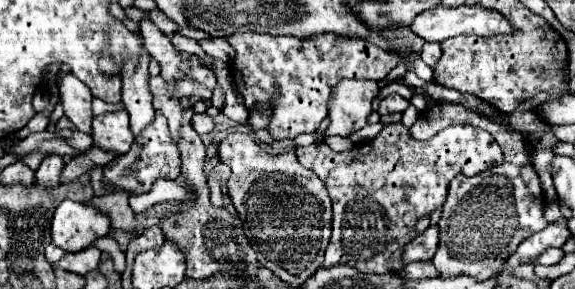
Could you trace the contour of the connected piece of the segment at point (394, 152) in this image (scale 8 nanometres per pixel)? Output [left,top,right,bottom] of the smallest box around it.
[296,123,502,273]

